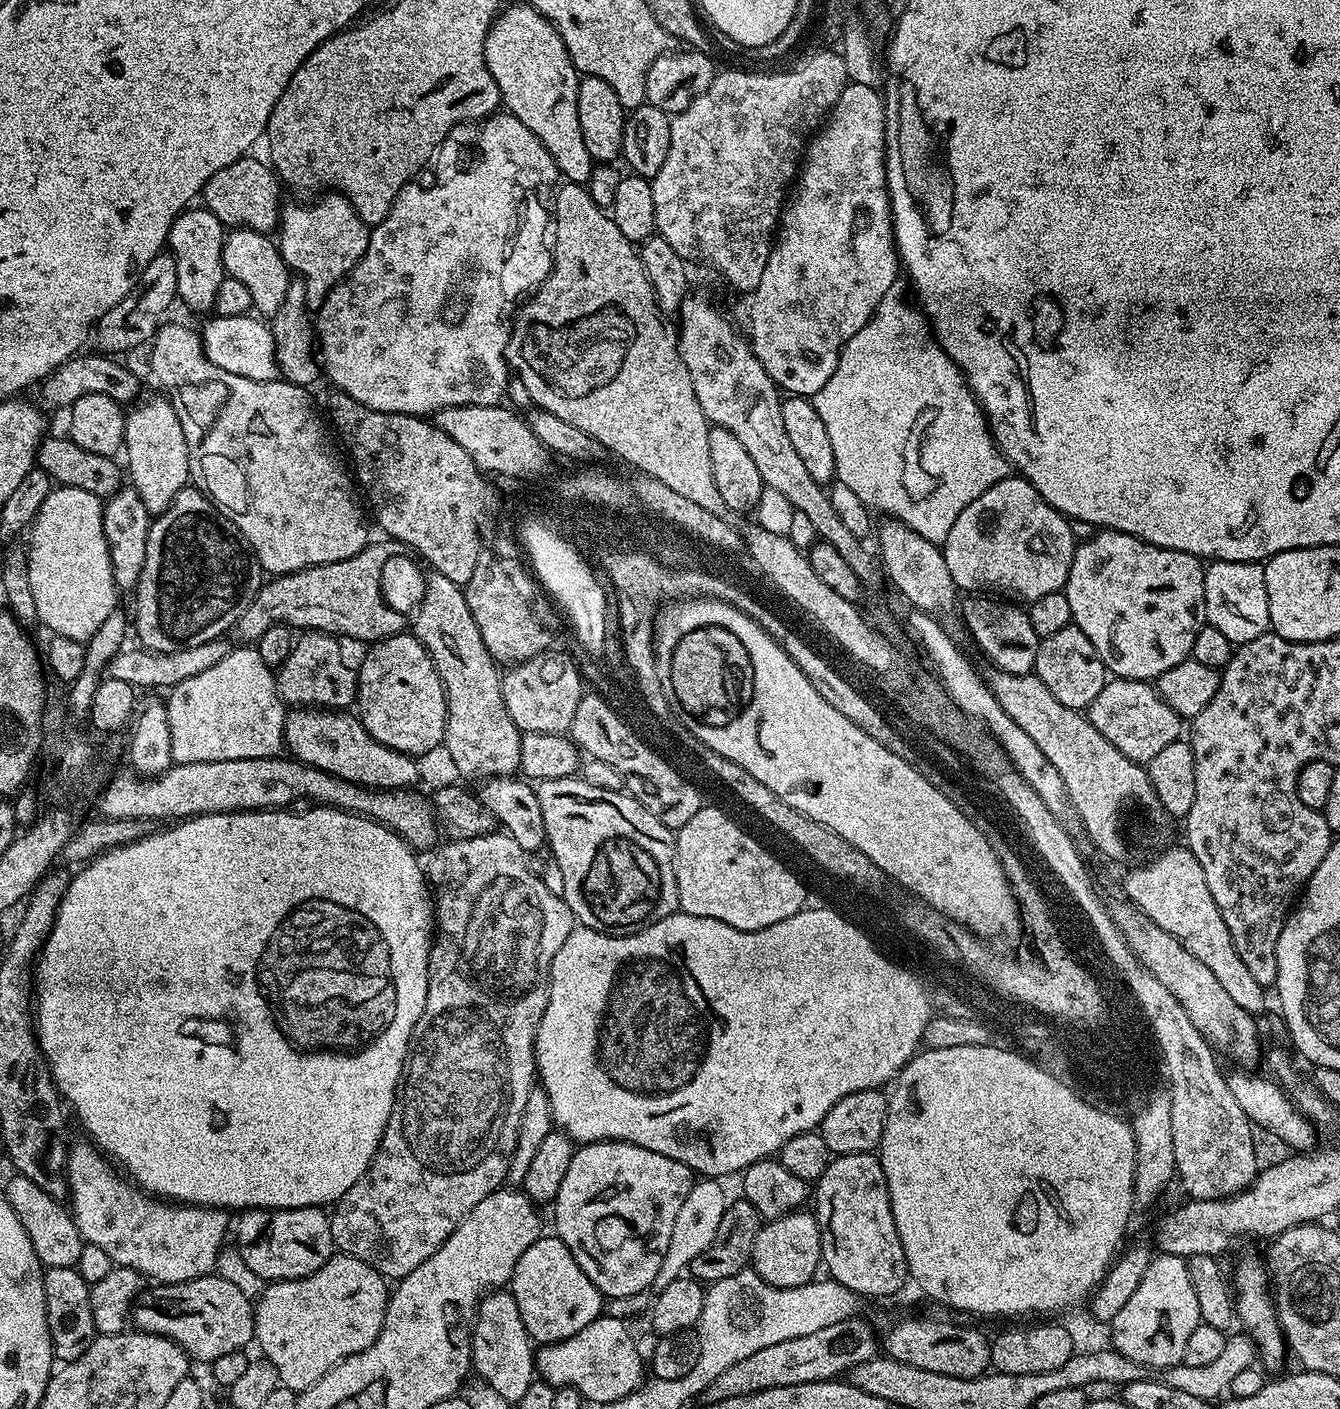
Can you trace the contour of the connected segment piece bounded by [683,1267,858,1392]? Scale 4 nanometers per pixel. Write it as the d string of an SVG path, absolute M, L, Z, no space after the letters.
M747 1267L738 1274L730 1274L730 1278L711 1281L704 1293L698 1325L702 1354L698 1354L694 1370L686 1374L683 1383L691 1391L702 1390L710 1380L723 1374L726 1366L734 1366L734 1362L757 1350L786 1342L786 1338L814 1334L826 1326L834 1326L834 1322L849 1320L857 1315L856 1303L856 1293L831 1278L817 1278L811 1284L779 1288L770 1286L751 1267Z

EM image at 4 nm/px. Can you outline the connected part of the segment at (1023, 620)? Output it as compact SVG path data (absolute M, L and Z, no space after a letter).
M968 594L959 601L958 612L964 615L964 624L973 642L991 667L1015 676L1029 675L1035 669L1036 652L1042 638L1034 634L1034 626L1030 626L1030 618L1023 607L988 594Z

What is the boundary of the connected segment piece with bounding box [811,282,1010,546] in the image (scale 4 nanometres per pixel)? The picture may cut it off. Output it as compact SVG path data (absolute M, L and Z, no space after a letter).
M897 282L893 288L886 290L882 302L878 302L866 326L862 326L862 330L858 330L854 338L844 343L844 349L840 351L838 358L838 366L834 374L830 374L830 382L826 382L826 386L822 386L822 390L818 390L815 396L811 397L811 401L818 410L818 418L822 418L822 426L826 426L830 437L836 463L835 479L839 483L850 486L850 490L854 490L854 494L858 494L858 498L862 498L862 502L873 513L885 512L885 517L900 520L910 530L928 539L930 543L943 545L946 534L950 526L954 526L958 514L962 514L962 510L966 510L966 506L970 506L970 502L974 502L978 494L986 494L990 486L1002 482L1010 475L1009 462L1000 453L995 440L992 439L992 431L988 428L988 418L984 414L984 409L976 401L976 396L969 388L968 381L960 373L960 367L940 347L923 311L919 307L911 308L910 305L904 304L903 283Z

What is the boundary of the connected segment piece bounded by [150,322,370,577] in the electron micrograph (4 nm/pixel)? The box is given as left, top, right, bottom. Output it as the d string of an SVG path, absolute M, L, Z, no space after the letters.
M161 323L156 330L156 335L150 341L152 348L152 372L156 375L156 380L165 388L166 398L174 406L178 414L178 422L182 422L182 434L186 434L186 446L188 447L188 475L191 483L199 488L221 514L229 521L244 541L252 549L257 564L265 573L273 577L290 575L292 572L300 572L304 568L318 567L320 564L330 562L342 562L349 560L354 554L358 554L369 543L368 528L364 525L364 520L360 517L360 508L356 505L356 500L352 497L354 480L349 469L336 461L336 456L332 453L332 448L328 445L328 436L324 433L324 428L320 425L320 420L316 417L316 412L312 409L312 400L307 396L305 389L299 384L289 384L283 378L274 380L251 380L242 378L242 374L230 374L222 370L222 366L214 366L204 353L204 341L201 333L192 328L187 328L184 324Z

